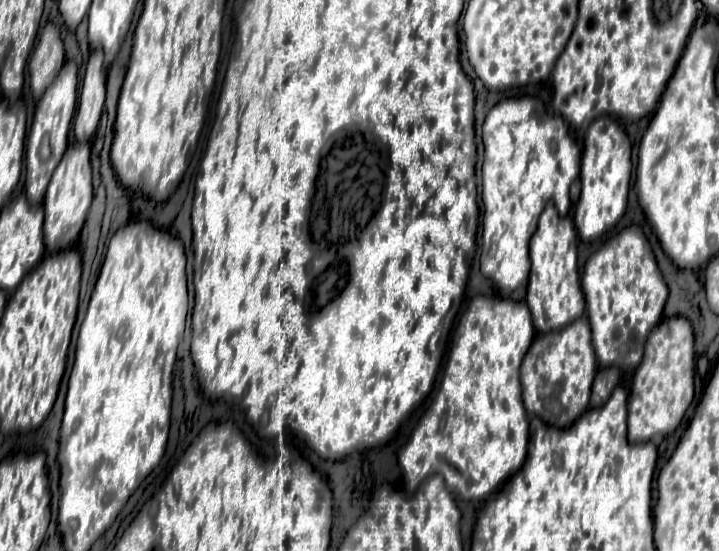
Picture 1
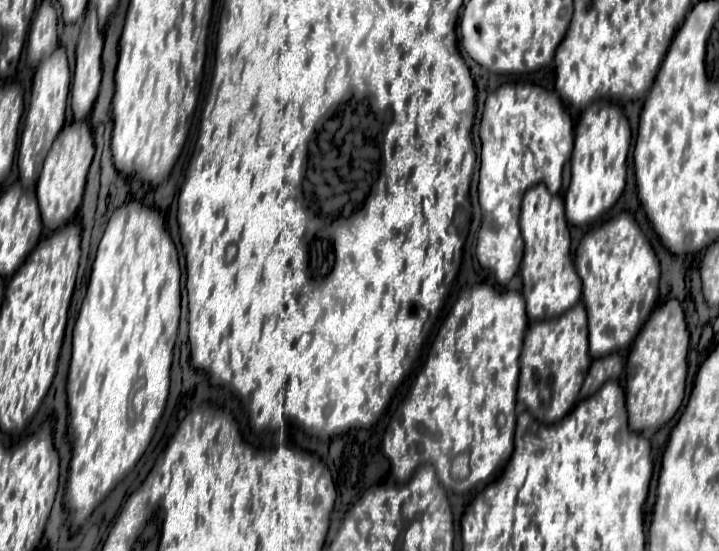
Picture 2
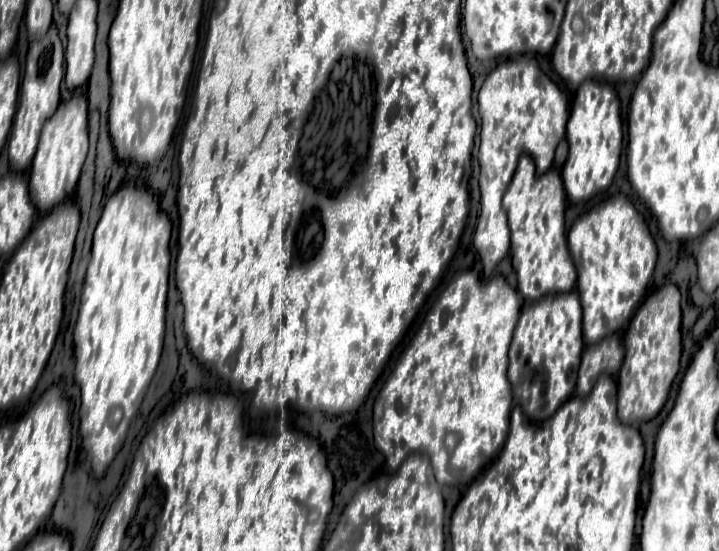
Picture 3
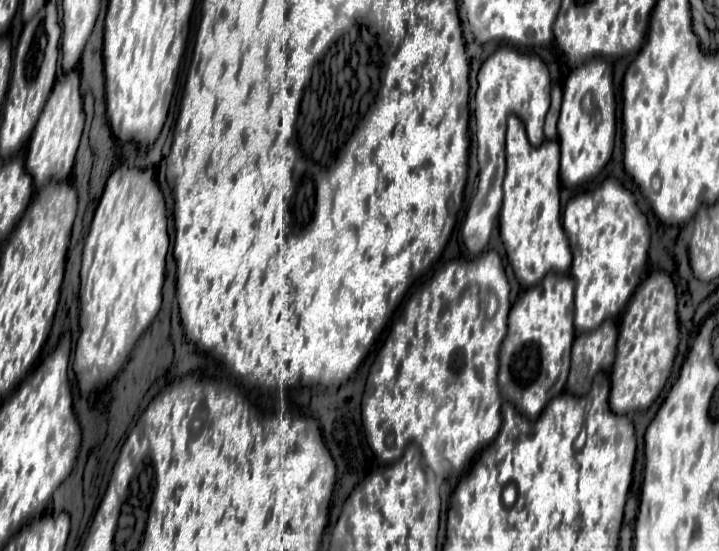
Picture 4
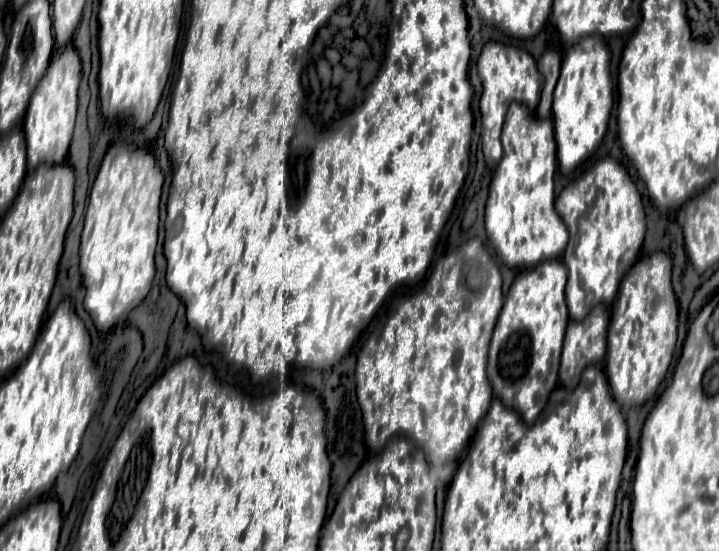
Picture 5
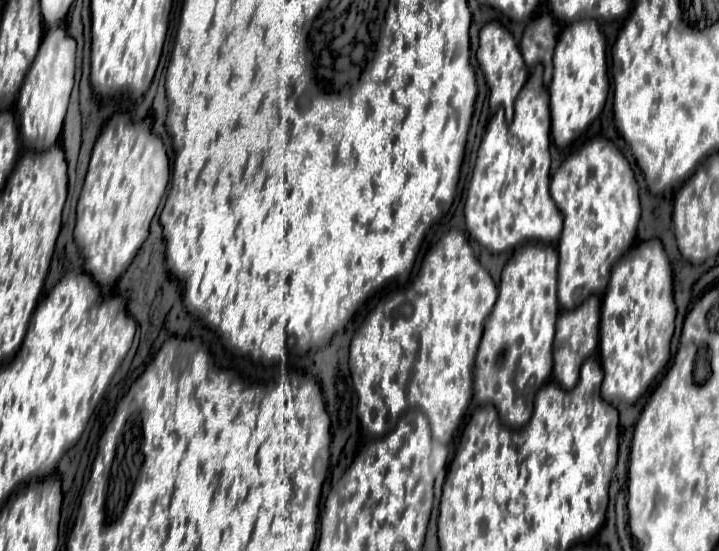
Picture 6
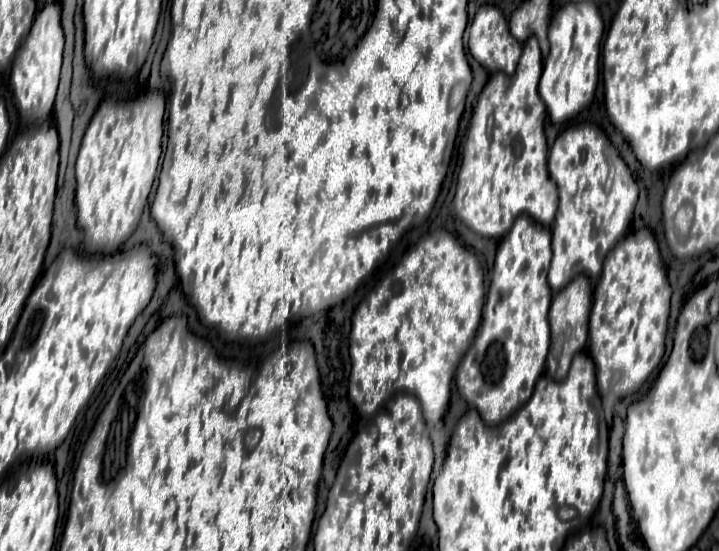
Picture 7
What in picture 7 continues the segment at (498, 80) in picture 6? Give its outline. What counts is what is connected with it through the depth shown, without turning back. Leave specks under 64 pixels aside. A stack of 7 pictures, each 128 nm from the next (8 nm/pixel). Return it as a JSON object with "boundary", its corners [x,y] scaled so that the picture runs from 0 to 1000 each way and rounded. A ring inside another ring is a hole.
{"boundary":[[[670,7],[654,44],[651,87],[679,131],[698,127],[704,134],[715,134],[726,76],[707,58],[704,29],[693,11]]]}

